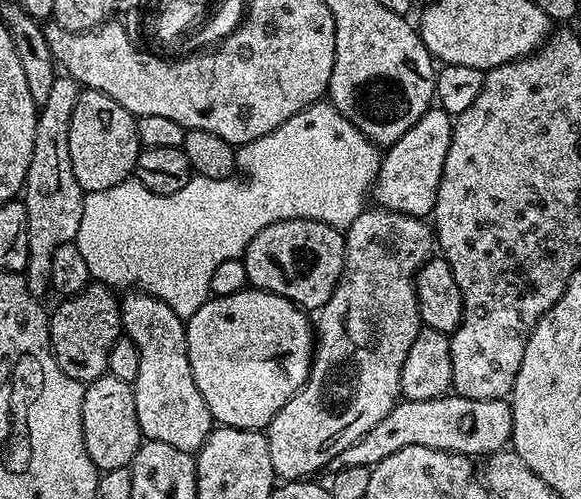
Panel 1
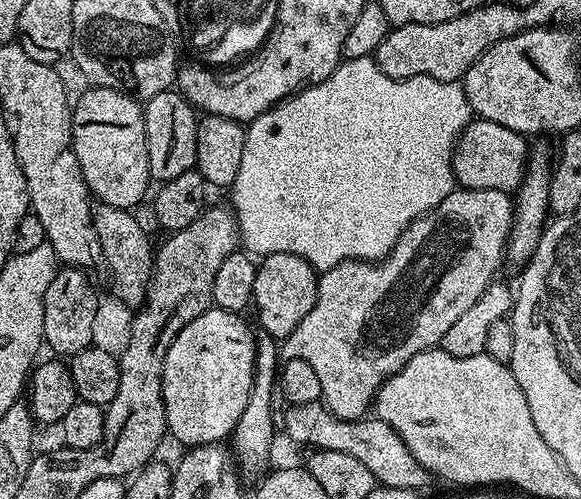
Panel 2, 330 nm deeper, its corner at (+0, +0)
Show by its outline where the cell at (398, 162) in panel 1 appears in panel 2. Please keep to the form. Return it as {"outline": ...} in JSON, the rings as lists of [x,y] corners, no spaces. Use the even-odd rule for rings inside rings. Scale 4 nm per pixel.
{"outline":[[[476,118],[464,127],[464,133],[456,141],[456,148],[452,151],[452,169],[461,188],[503,190],[512,194],[524,181],[529,155],[529,141],[521,133],[506,130],[506,126],[498,126],[498,122]]]}

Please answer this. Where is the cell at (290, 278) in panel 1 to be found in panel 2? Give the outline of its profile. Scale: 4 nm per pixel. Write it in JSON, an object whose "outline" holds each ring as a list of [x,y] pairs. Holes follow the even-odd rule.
{"outline":[[[270,254],[257,263],[254,278],[252,304],[256,316],[260,319],[259,327],[269,332],[278,342],[283,341],[310,314],[310,306],[316,301],[318,273],[300,256],[294,254]]]}

